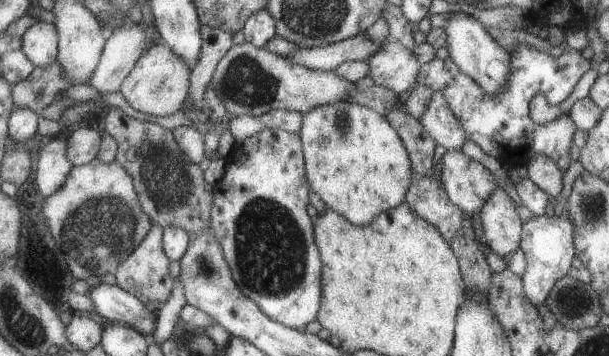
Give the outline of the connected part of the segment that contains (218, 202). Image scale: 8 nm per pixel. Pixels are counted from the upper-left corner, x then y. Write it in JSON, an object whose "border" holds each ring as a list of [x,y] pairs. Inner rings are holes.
{"border":[[[260,129],[251,137],[245,138],[243,143],[236,144],[235,150],[227,155],[227,165],[225,166],[225,175],[221,181],[214,183],[213,207],[211,208],[211,228],[217,236],[217,241],[221,245],[222,252],[225,253],[225,261],[232,271],[233,281],[241,293],[251,299],[269,319],[290,327],[291,329],[304,329],[312,321],[317,320],[318,311],[321,307],[321,275],[323,263],[321,255],[315,243],[315,230],[313,221],[307,213],[307,204],[309,203],[309,185],[305,169],[305,159],[302,149],[300,133],[289,133],[285,129]]]}

